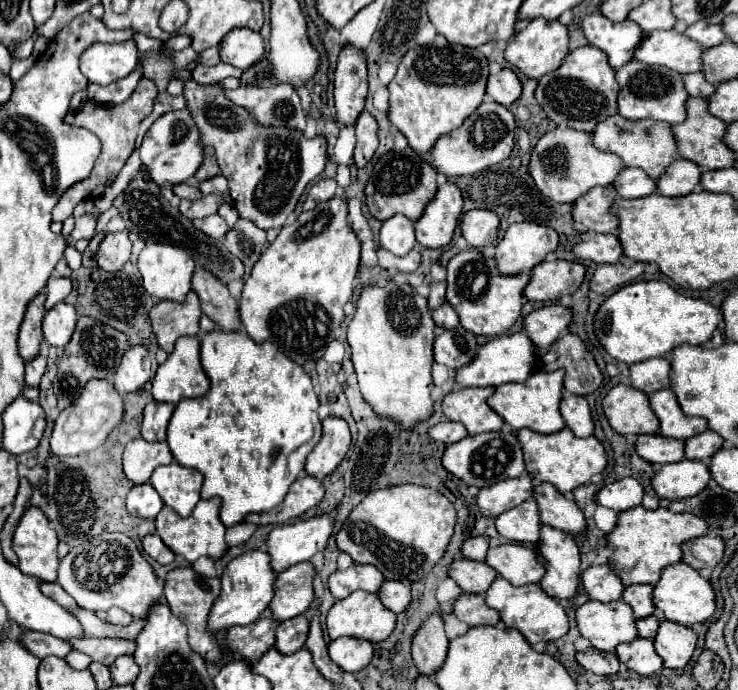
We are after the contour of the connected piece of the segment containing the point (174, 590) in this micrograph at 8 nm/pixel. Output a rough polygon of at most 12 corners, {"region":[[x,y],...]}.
{"region":[[175,568],[165,580],[169,608],[207,662],[223,652],[207,630],[219,578]]}

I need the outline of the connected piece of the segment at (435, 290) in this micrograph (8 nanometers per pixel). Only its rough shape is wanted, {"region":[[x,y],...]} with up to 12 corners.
{"region":[[445,282],[431,284],[429,308],[445,304]]}

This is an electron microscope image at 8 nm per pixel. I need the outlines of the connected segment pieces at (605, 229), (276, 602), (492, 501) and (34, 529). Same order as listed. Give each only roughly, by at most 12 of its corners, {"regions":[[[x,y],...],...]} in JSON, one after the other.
{"regions":[[[595,186],[575,202],[579,232],[619,230],[611,214],[617,190]],[[299,562],[277,574],[271,600],[277,622],[295,618],[315,598],[315,566]],[[529,474],[481,488],[477,506],[499,514],[533,498]],[[29,506],[15,536],[19,570],[57,582],[57,534]]]}

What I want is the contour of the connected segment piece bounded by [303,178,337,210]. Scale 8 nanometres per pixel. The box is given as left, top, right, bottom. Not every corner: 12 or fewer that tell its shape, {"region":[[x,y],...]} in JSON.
{"region":[[321,178],[307,194],[303,210],[313,210],[319,202],[333,198],[337,182]]}

